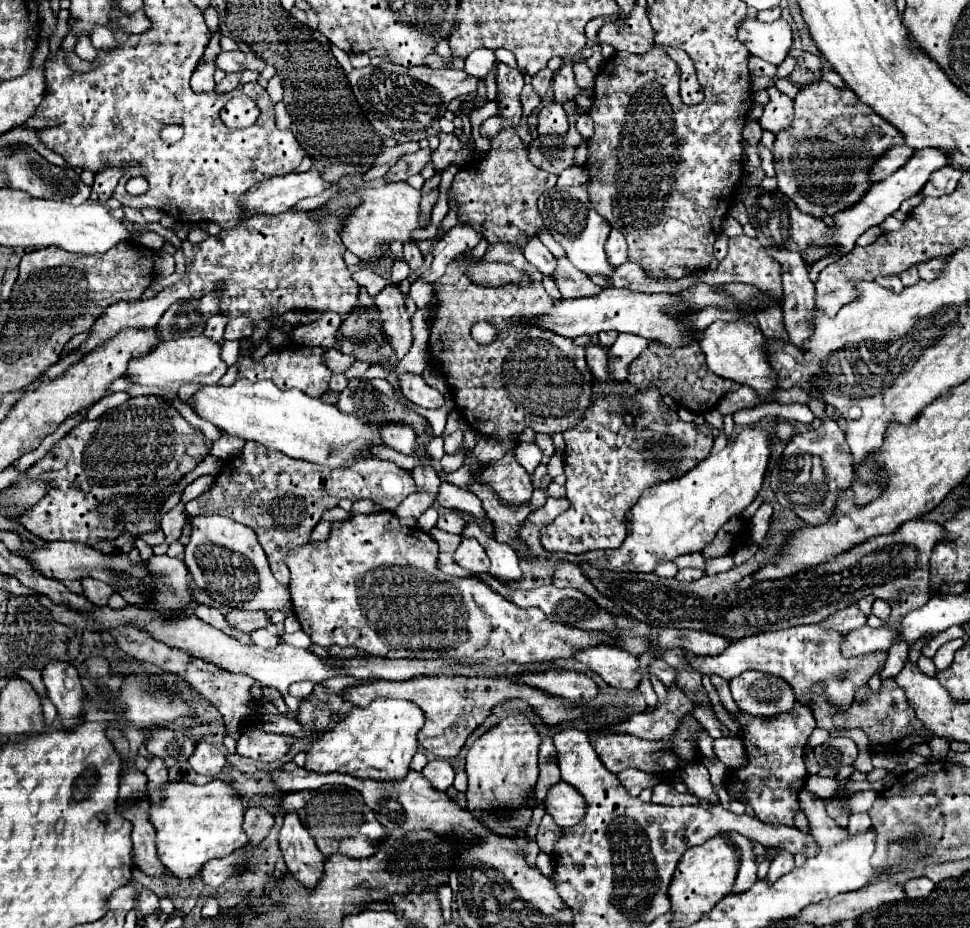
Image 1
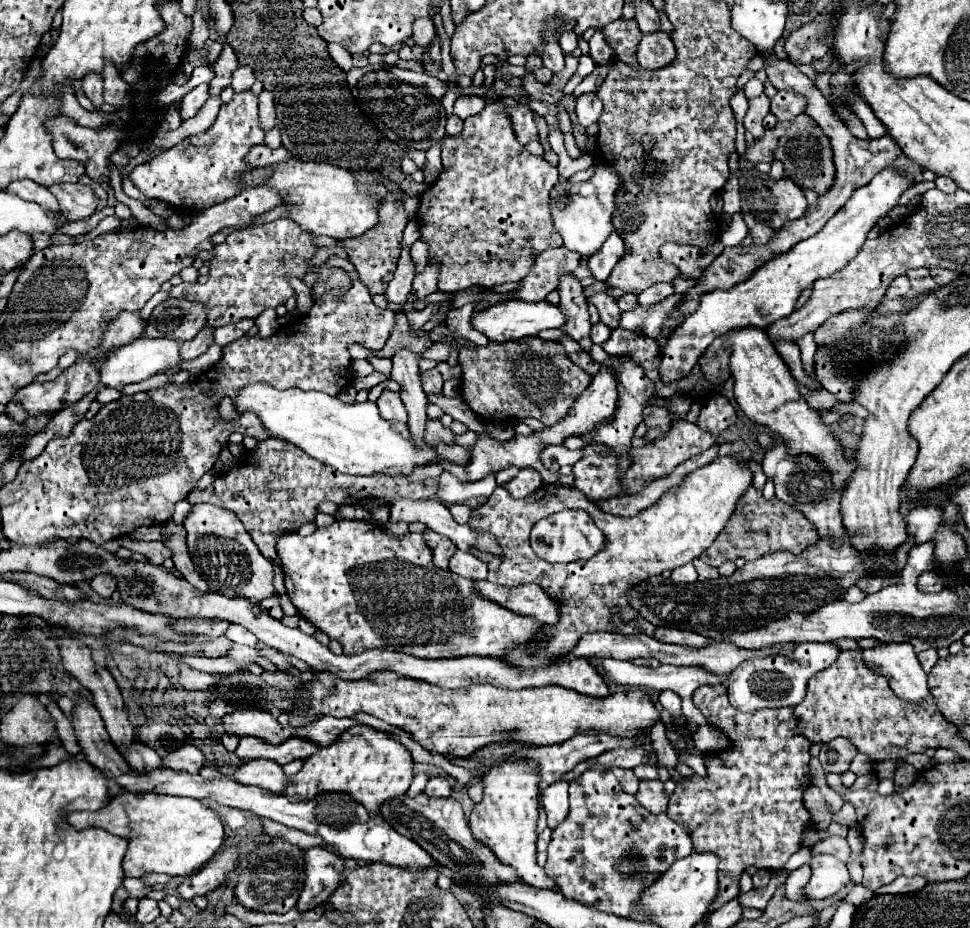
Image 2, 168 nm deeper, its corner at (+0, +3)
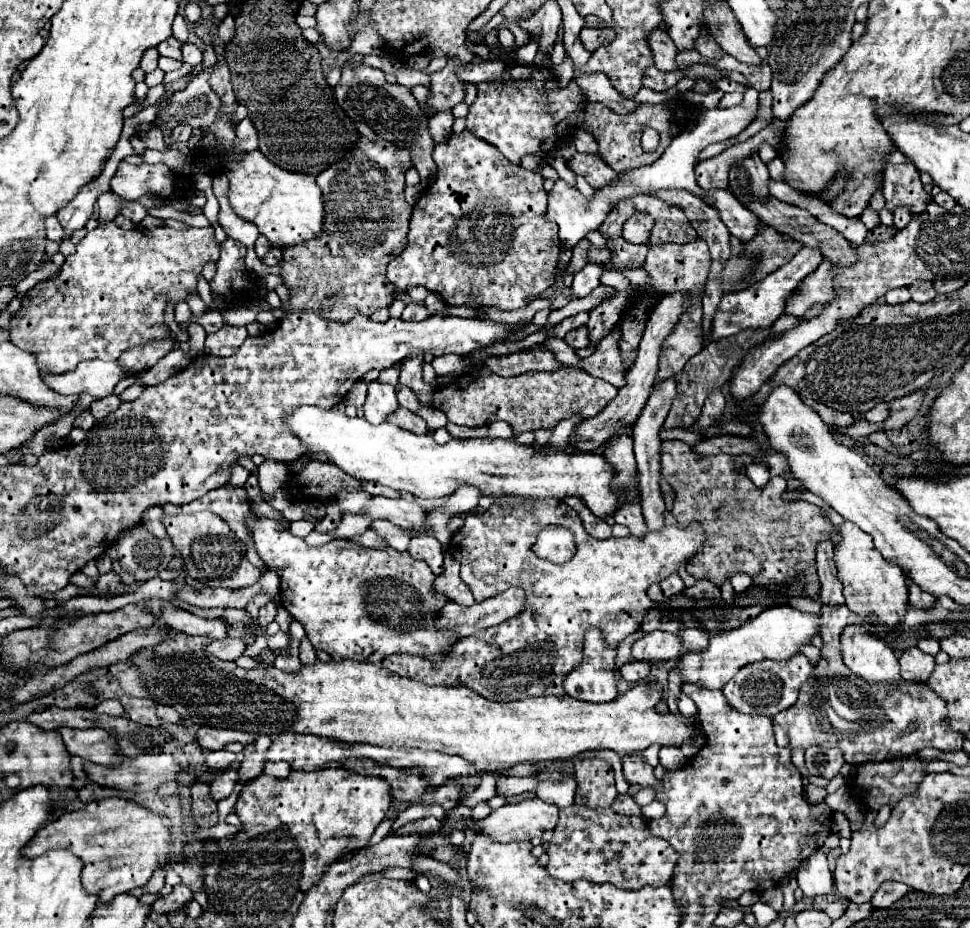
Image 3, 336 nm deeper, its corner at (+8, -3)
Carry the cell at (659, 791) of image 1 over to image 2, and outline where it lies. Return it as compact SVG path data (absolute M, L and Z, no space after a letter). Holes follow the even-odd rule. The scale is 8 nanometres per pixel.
M641 780L639 784L639 792L635 794L635 798L639 800L639 804L643 804L649 812L665 812L667 808L667 794L663 790L663 782L661 780Z

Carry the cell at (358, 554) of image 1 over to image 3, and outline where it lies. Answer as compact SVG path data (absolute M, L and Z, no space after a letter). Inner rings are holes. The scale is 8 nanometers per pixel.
M253 512L253 544L255 544L255 550L257 550L257 554L261 556L261 560L271 568L271 570L279 570L281 572L281 604L283 604L283 608L297 620L297 622L301 622L303 624L303 628L305 628L305 632L307 632L307 638L311 640L311 644L313 644L313 648L315 650L325 650L333 660L345 660L345 658L349 658L349 660L357 660L357 662L371 662L371 664L377 664L377 662L381 662L383 658L387 658L387 656L391 656L391 654L417 654L417 656L441 656L441 654L449 654L449 650L451 650L451 646L457 642L453 636L451 636L451 632L439 632L439 630L435 630L435 616L437 616L437 612L443 608L443 600L445 600L445 596L443 594L439 594L439 592L435 592L433 588L431 588L431 584L433 584L433 576L427 576L425 578L425 574L429 572L429 566L425 564L425 562L421 562L421 560L413 560L413 558L409 558L409 554L407 552L397 552L397 550L393 550L393 548L383 548L383 550L373 550L373 548L363 548L363 546L359 546L359 544L355 544L355 542L351 542L351 540L341 540L341 538L335 538L335 540L331 540L329 544L325 544L325 546L319 546L319 548L311 548L311 546L307 546L301 538L297 538L297 536L293 536L289 530L285 530L285 528L281 528L281 524L277 522L277 520L273 520L273 518L267 518L267 516L263 516L263 514L255 514Z

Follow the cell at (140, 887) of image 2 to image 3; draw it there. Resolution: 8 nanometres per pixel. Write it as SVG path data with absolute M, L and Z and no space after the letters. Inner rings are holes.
M161 868L161 870L157 870L157 874L153 874L151 882L147 882L147 886L145 886L143 890L145 890L147 894L155 894L155 892L159 892L163 886L165 886L165 870Z

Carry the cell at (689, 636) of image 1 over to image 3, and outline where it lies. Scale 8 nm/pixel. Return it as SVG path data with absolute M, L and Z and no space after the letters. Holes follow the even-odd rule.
M649 632L633 644L633 658L641 662L665 662L681 656L681 640L669 632Z

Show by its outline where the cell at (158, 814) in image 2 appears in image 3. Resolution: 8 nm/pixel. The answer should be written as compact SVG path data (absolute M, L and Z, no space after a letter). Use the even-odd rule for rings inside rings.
M105 798L85 804L79 810L65 812L37 830L37 834L21 850L21 856L37 858L53 848L71 850L83 862L81 882L85 892L97 894L99 902L105 904L117 894L145 886L157 868L167 866L159 862L159 856L165 858L169 852L169 830L165 822L167 818L149 812L139 804L123 798ZM109 826L113 832L109 832Z

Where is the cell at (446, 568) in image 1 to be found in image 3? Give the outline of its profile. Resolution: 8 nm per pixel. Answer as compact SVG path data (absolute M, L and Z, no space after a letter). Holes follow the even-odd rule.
M431 536L411 538L407 552L411 558L427 562L427 566L433 570L435 576L439 576L443 572L443 550L435 538L431 538Z

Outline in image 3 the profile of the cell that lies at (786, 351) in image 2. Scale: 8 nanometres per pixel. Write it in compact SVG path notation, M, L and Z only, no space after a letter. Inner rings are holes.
M803 398L803 400L805 400L805 404L811 406L811 408L821 416L821 420L823 420L825 424L829 424L829 426L841 426L841 428L847 428L847 426L851 426L851 424L855 422L855 418L853 418L851 414L835 412L835 410L827 408L825 404L815 402L815 400L809 400L809 398Z

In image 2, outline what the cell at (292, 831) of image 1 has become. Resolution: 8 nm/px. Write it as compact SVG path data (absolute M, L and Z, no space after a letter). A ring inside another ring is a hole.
M321 846L305 850L303 860L305 860L305 884L297 900L299 912L313 910L323 900L327 900L339 886L343 874L343 860Z

